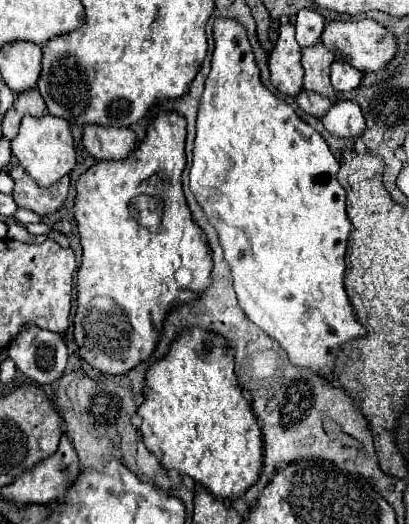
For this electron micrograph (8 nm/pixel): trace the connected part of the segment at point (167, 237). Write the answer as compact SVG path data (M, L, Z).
M158 113L146 127L146 137L136 145L136 149L128 155L128 159L120 161L96 161L84 175L78 179L76 187L76 199L74 199L74 217L78 225L78 235L80 235L80 245L82 245L82 265L76 275L76 315L74 315L74 339L80 347L80 357L96 367L102 373L110 375L124 375L138 363L150 357L158 343L158 333L162 331L162 321L168 315L168 311L178 305L178 303L188 303L192 299L198 299L198 295L210 285L210 271L212 271L212 255L206 243L206 235L200 229L200 225L192 219L192 213L188 209L180 175L184 171L186 155L184 155L184 139L186 139L186 119L178 113Z

